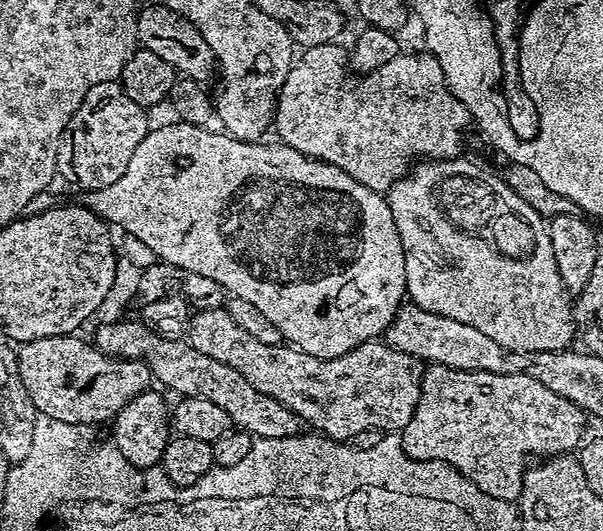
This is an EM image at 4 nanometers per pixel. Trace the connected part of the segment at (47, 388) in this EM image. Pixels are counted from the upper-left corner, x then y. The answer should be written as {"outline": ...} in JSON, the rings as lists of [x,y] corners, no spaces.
{"outline":[[[69,334],[23,341],[16,353],[22,386],[26,386],[39,415],[71,424],[107,425],[122,406],[153,383],[152,369],[141,360],[107,356],[95,343],[87,344],[78,337]]]}

